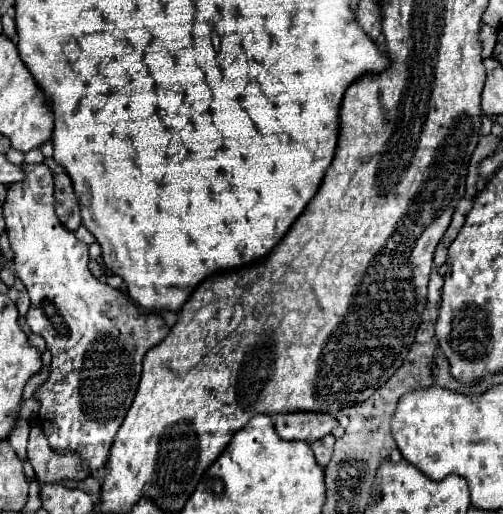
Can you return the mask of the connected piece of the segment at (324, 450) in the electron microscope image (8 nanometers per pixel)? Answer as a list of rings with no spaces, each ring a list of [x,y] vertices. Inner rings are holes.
[[[327,435],[325,439],[321,439],[321,441],[317,441],[317,443],[311,445],[311,449],[315,453],[315,459],[317,459],[317,463],[321,467],[325,467],[329,463],[331,453],[333,453],[333,443],[335,443],[335,437],[333,435]]]

